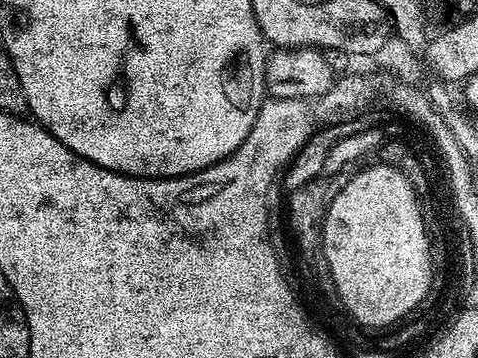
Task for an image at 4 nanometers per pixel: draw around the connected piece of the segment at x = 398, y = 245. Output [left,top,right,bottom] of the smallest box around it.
[321,163,421,324]

